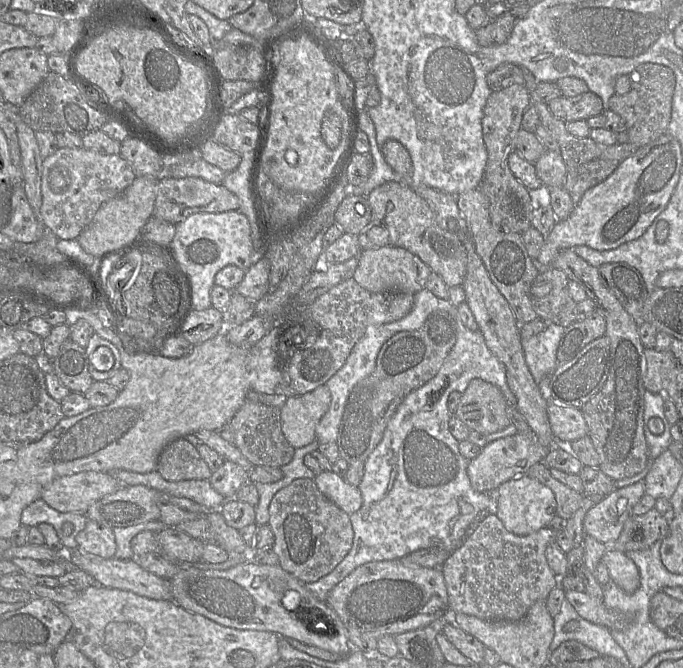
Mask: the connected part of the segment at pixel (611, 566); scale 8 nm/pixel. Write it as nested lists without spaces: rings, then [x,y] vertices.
[[[607,549],[602,563],[607,566],[611,581],[625,593],[633,594],[639,588],[639,570],[626,553]]]

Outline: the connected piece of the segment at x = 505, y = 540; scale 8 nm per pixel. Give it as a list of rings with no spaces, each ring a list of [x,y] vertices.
[[[488,513],[440,567],[447,588],[449,609],[486,621],[522,620],[535,602],[547,600],[549,593],[559,586],[559,577],[549,567],[545,555],[547,546],[555,541],[557,534],[544,527],[531,534],[518,536],[507,531],[495,513]]]

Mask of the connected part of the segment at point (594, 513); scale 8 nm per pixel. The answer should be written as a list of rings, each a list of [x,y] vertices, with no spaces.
[[[644,480],[614,489],[588,510],[584,517],[584,534],[608,545],[616,541],[631,510],[645,495]]]

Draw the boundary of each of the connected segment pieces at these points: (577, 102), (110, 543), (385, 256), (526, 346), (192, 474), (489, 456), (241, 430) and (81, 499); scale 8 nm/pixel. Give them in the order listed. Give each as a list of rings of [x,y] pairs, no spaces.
[[[591,91],[574,97],[564,95],[547,104],[550,112],[564,122],[587,120],[603,113],[602,99]]]
[[[94,520],[87,521],[76,542],[82,552],[103,559],[114,558],[117,549],[113,529]]]
[[[398,246],[361,250],[353,279],[370,292],[398,291],[415,294],[425,288],[432,270],[416,255]]]
[[[548,323],[542,332],[521,338],[526,364],[537,384],[549,378],[558,366],[556,353],[563,331],[564,327]]]
[[[184,437],[173,440],[162,450],[156,471],[171,482],[210,480],[212,474],[197,449]]]
[[[517,433],[496,439],[485,445],[478,457],[469,462],[467,475],[471,486],[477,492],[495,490],[502,483],[526,474],[531,466],[542,463],[550,449],[539,443],[535,433],[533,433],[533,436]]]
[[[246,399],[243,405],[229,421],[229,425],[234,433],[234,444],[254,466],[281,468],[290,463],[293,459],[295,448],[289,444],[282,431],[280,409]]]
[[[85,471],[54,479],[43,489],[41,499],[59,512],[85,514],[94,502],[120,488],[108,473]]]

